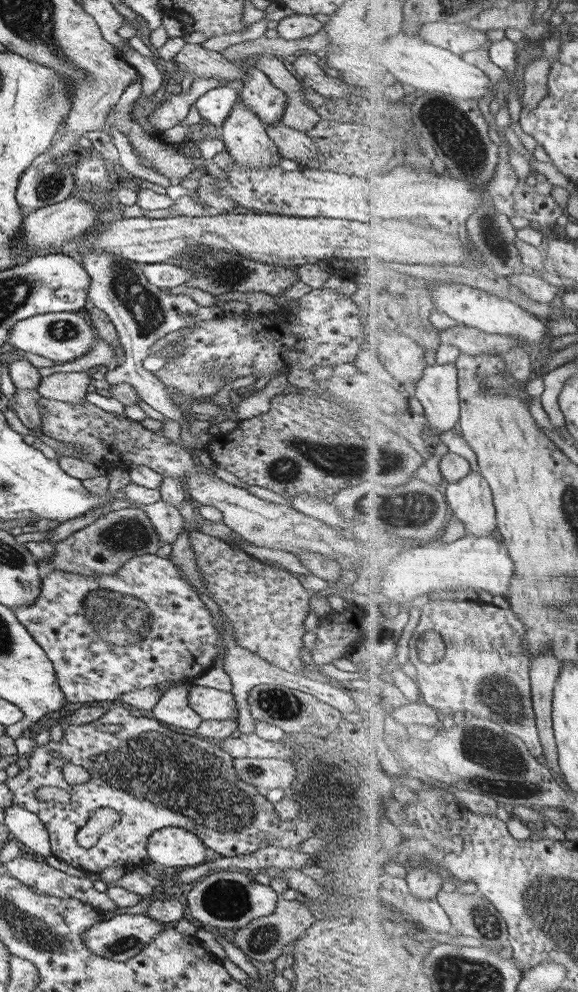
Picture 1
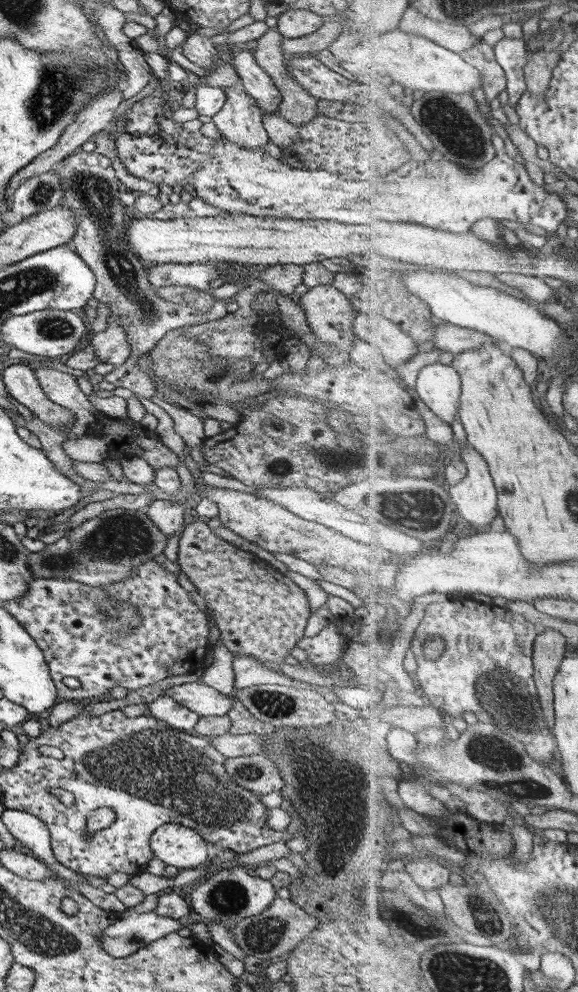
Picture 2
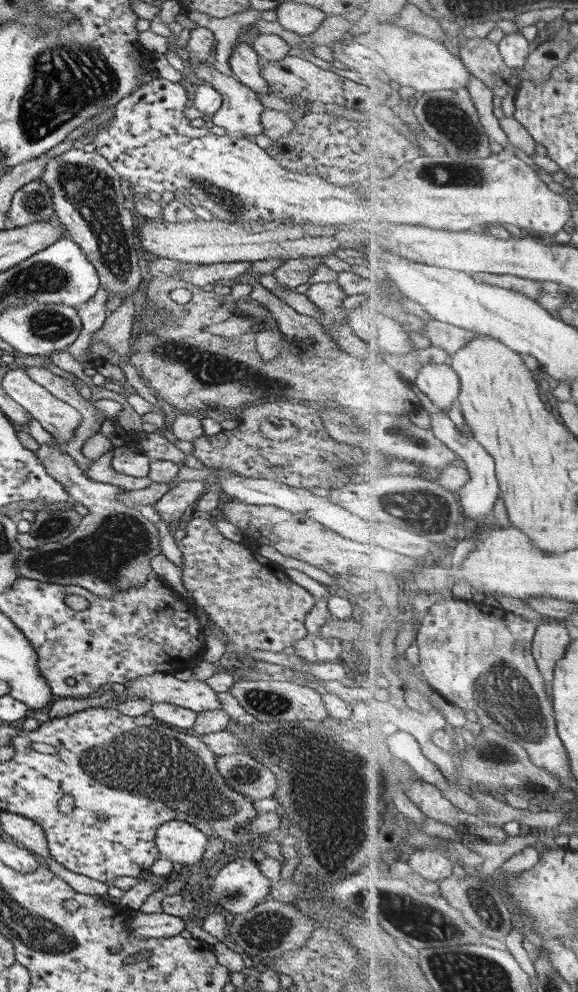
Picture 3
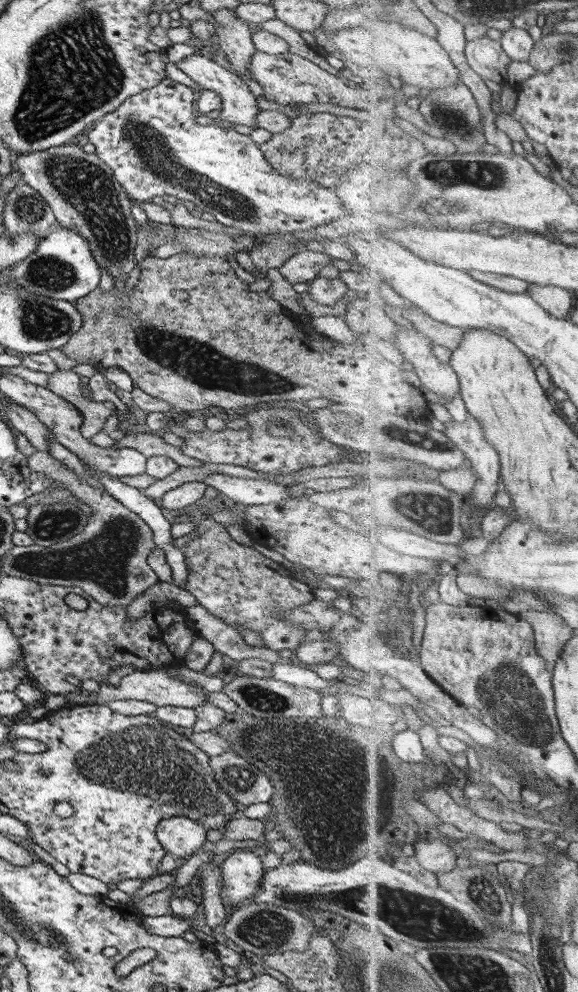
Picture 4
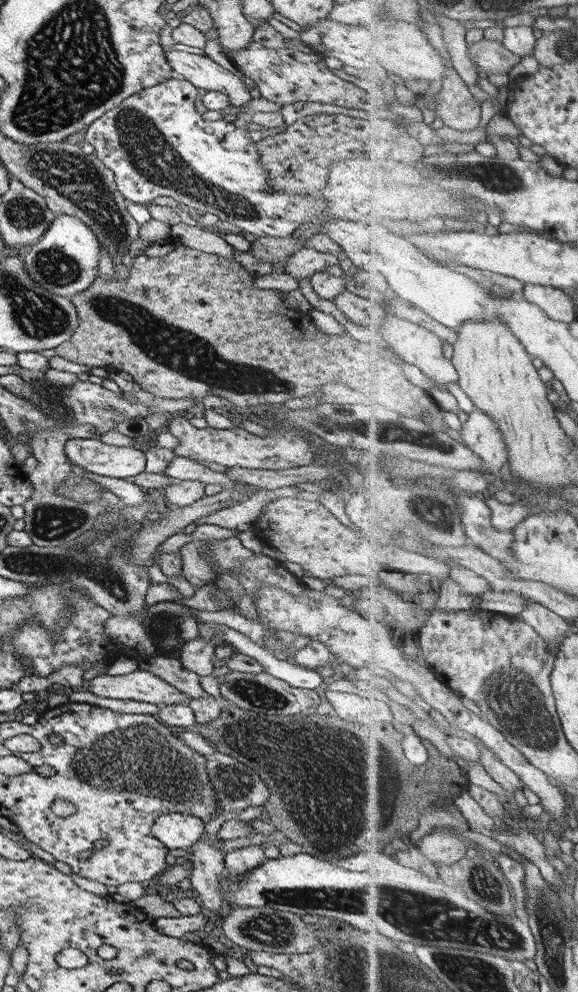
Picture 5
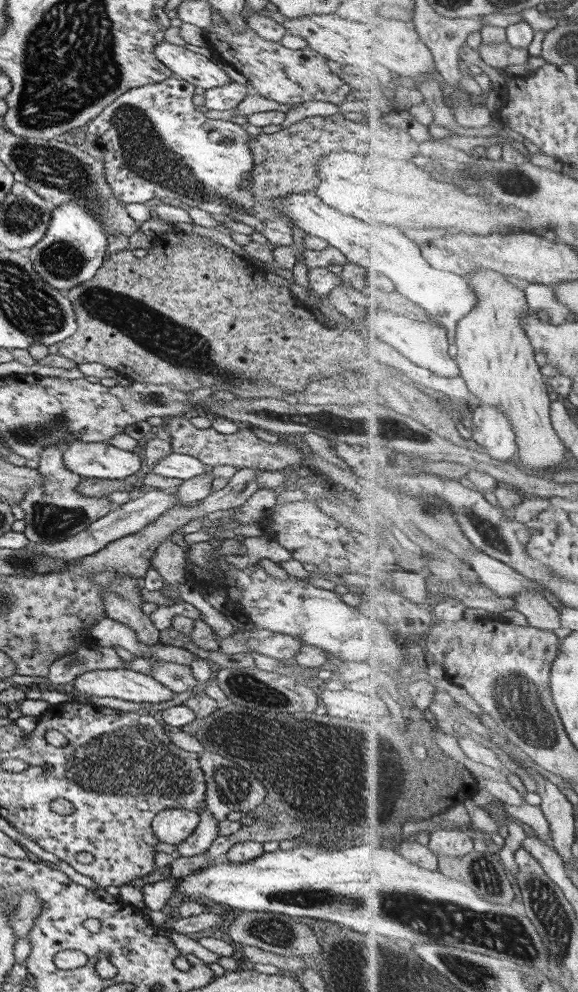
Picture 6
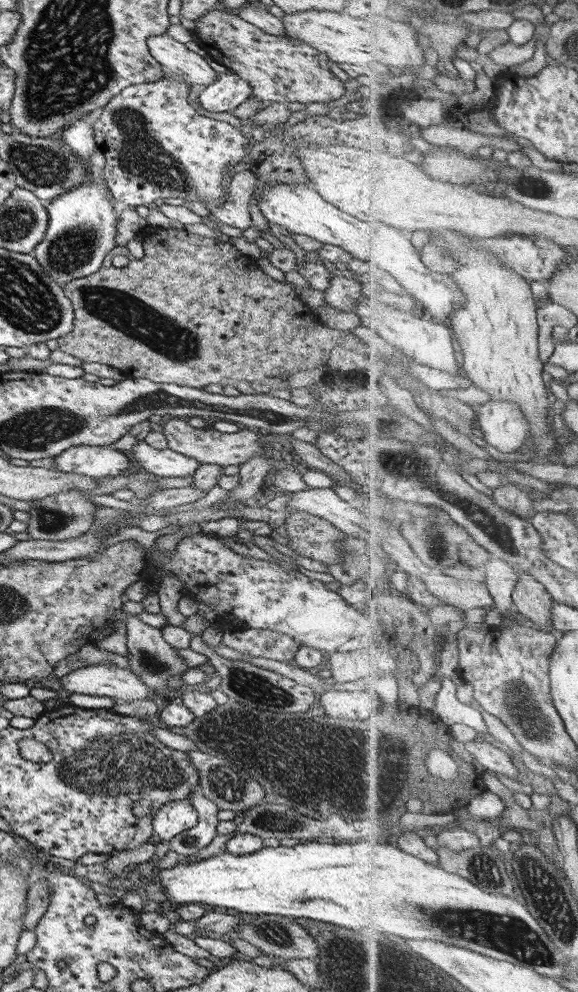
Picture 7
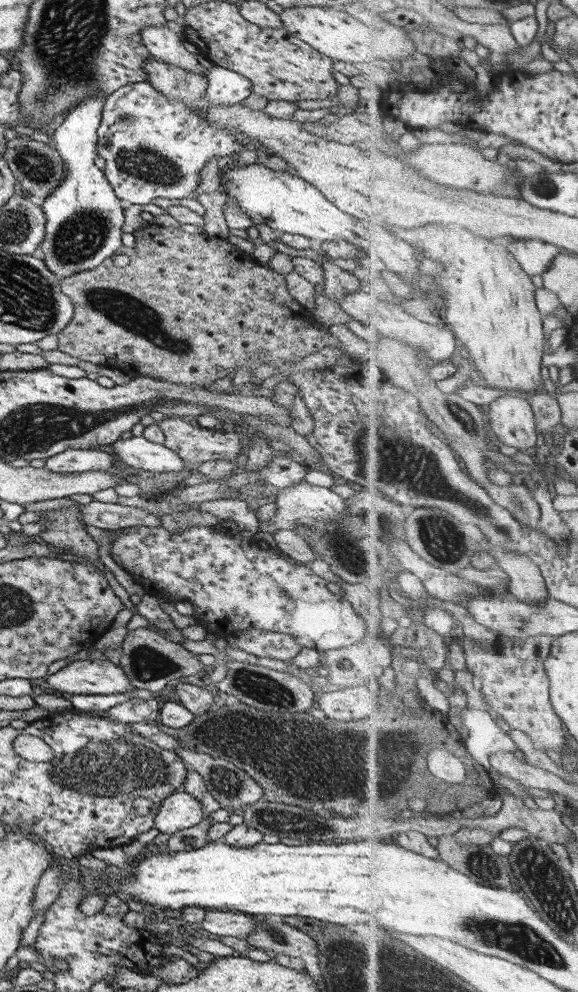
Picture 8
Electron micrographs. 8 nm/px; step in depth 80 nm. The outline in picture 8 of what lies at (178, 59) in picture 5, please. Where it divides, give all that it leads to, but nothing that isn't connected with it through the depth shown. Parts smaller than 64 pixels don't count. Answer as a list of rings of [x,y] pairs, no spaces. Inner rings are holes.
[[[145,26],[140,30],[140,37],[151,57],[206,78],[206,69],[197,63],[193,54],[181,45],[180,38],[167,26]]]

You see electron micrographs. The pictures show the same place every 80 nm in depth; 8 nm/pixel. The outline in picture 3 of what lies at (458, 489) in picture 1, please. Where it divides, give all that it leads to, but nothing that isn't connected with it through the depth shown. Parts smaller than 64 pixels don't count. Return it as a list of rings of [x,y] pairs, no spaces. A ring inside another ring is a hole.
[[[429,413],[431,420],[431,431],[434,436],[443,441],[451,450],[454,450],[458,456],[465,462],[465,467],[470,472],[470,479],[466,485],[462,486],[456,493],[462,515],[482,523],[491,519],[493,508],[500,500],[500,496],[504,493],[500,489],[499,479],[496,475],[495,457],[475,438],[468,424],[462,428],[457,428],[453,420],[445,413]]]

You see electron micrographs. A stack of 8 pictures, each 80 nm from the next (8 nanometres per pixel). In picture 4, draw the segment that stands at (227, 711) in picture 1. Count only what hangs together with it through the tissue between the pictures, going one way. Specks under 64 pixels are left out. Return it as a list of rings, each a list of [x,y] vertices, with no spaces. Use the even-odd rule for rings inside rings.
[[[163,670],[159,671],[133,671],[120,678],[118,686],[109,685],[106,681],[99,682],[96,696],[100,701],[113,702],[113,700],[139,700],[140,702],[149,702],[156,708],[161,706],[177,706],[183,708],[195,708],[201,704],[207,703],[207,692],[203,691],[198,684],[197,687],[176,681],[169,677]]]

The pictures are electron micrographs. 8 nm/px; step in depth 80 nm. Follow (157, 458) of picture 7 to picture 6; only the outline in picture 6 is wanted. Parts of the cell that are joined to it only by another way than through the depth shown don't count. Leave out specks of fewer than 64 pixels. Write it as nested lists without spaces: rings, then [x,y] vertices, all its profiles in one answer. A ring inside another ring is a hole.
[[[171,451],[167,456],[154,462],[151,471],[153,474],[165,476],[165,478],[178,478],[183,481],[209,472],[209,467],[201,464],[192,456]]]

